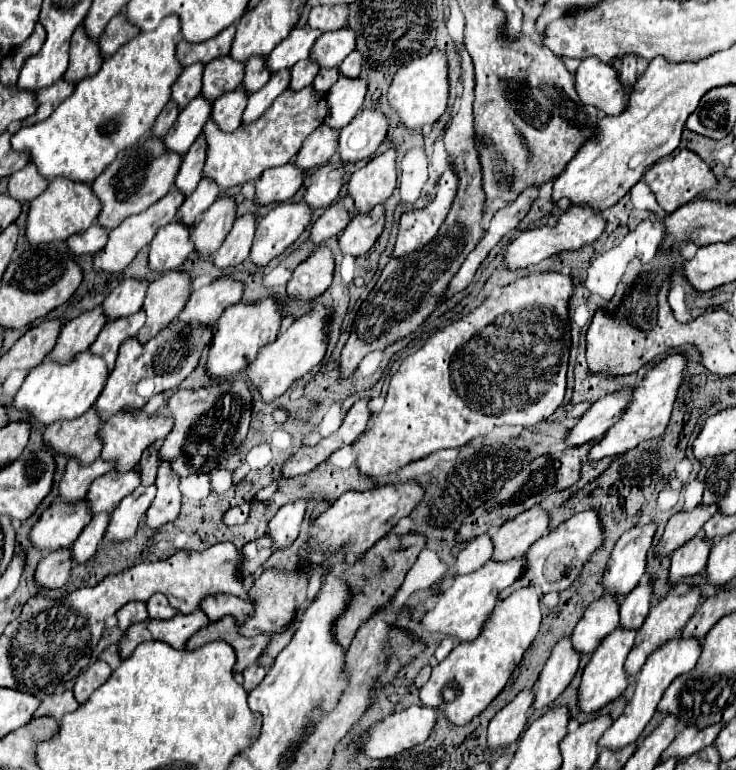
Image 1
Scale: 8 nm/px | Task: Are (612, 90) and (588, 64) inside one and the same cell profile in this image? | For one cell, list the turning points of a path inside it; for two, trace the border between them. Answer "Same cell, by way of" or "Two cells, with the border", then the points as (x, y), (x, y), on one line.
Same cell, by way of (606, 92)

